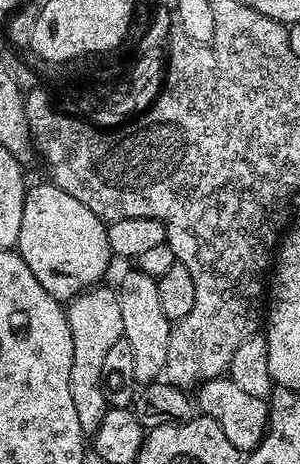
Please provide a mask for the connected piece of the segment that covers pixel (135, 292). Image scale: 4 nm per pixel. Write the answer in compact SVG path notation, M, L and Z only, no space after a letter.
M131 269L116 286L120 301L120 318L124 320L122 337L132 348L136 384L145 385L159 382L163 378L168 361L168 341L172 321L164 317L164 308L160 306L158 280L140 270Z

